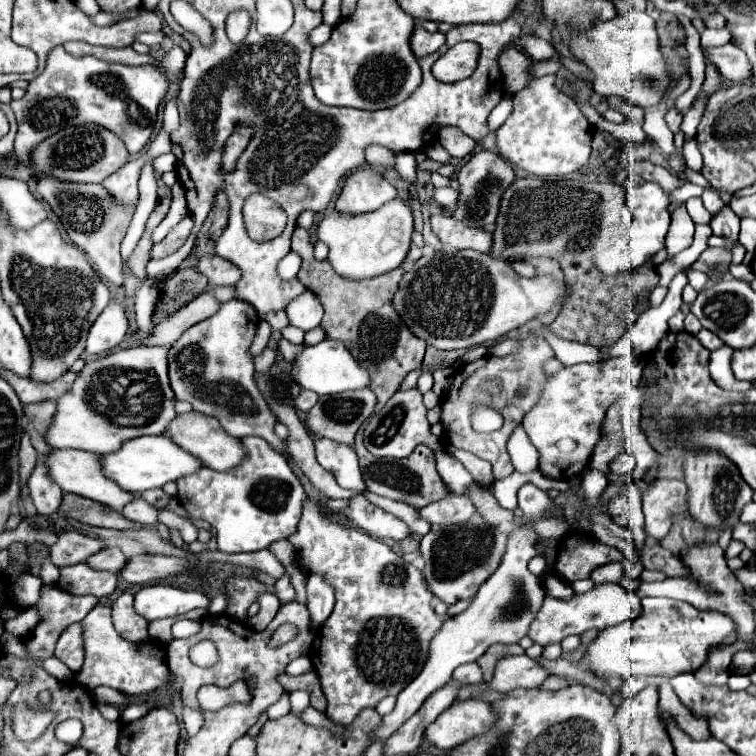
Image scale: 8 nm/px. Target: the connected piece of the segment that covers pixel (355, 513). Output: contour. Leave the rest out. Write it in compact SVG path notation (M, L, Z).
M356 495L350 499L350 505L340 511L348 521L352 521L356 527L364 529L368 535L378 539L406 539L410 537L408 525L394 517L392 513L386 513L384 509L372 505L364 495Z

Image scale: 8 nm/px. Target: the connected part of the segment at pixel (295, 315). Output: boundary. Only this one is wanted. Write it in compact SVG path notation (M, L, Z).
M304 291L302 295L298 295L296 299L292 299L288 303L286 315L288 315L290 325L294 325L302 331L310 331L320 325L324 309L312 291Z

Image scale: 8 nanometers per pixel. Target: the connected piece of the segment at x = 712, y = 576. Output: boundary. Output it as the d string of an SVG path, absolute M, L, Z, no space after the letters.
M700 545L688 551L682 551L682 561L692 567L692 577L682 579L664 579L664 581L656 581L656 583L646 583L642 581L636 595L642 597L670 597L670 599L680 599L686 601L690 605L694 605L696 609L708 609L708 611L720 611L728 617L732 617L736 621L736 639L748 637L750 633L754 633L754 611L752 607L742 601L742 585L736 581L736 577L732 575L732 571L726 565L724 559L724 551L718 545Z

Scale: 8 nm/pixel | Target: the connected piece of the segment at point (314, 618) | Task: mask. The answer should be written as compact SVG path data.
M310 575L306 583L306 607L310 611L312 627L318 629L334 609L334 591L320 575Z

